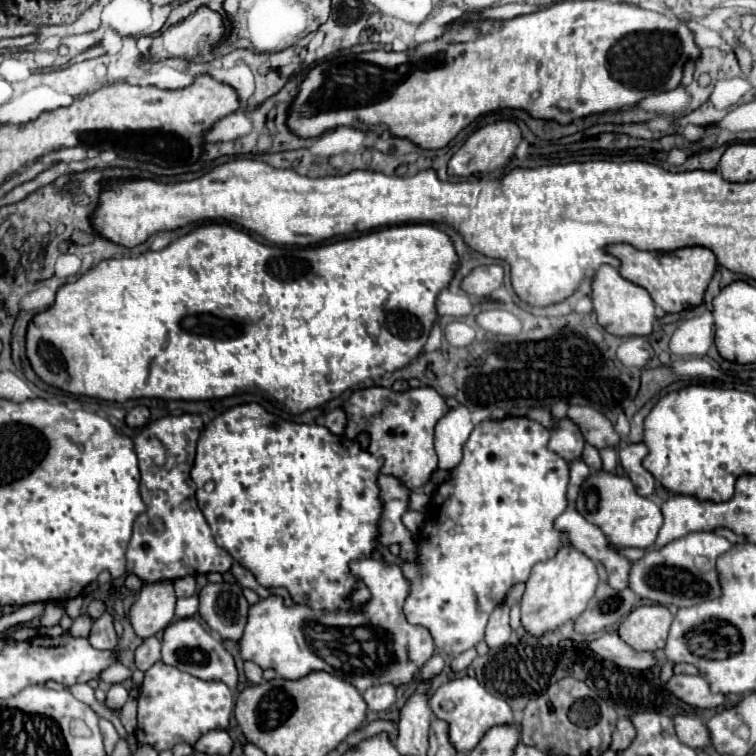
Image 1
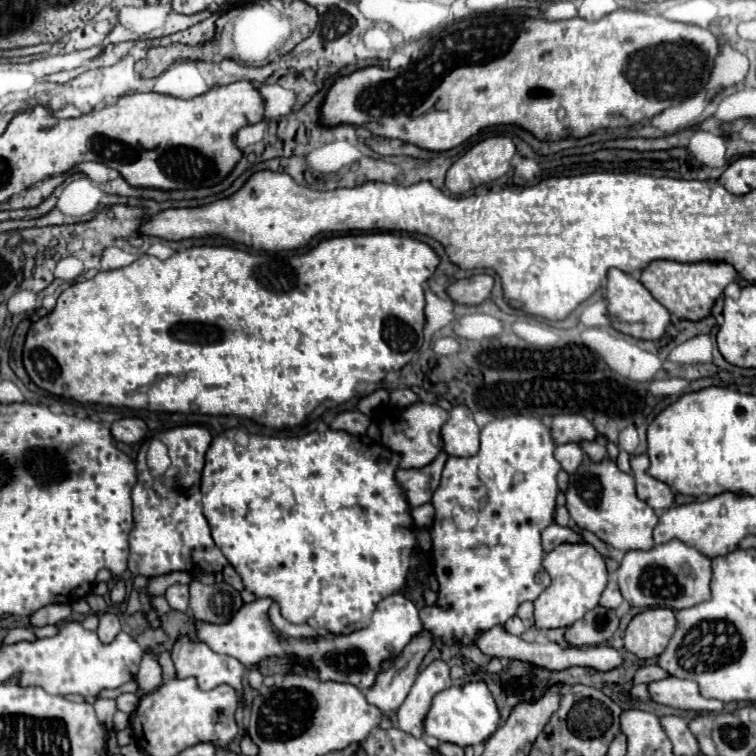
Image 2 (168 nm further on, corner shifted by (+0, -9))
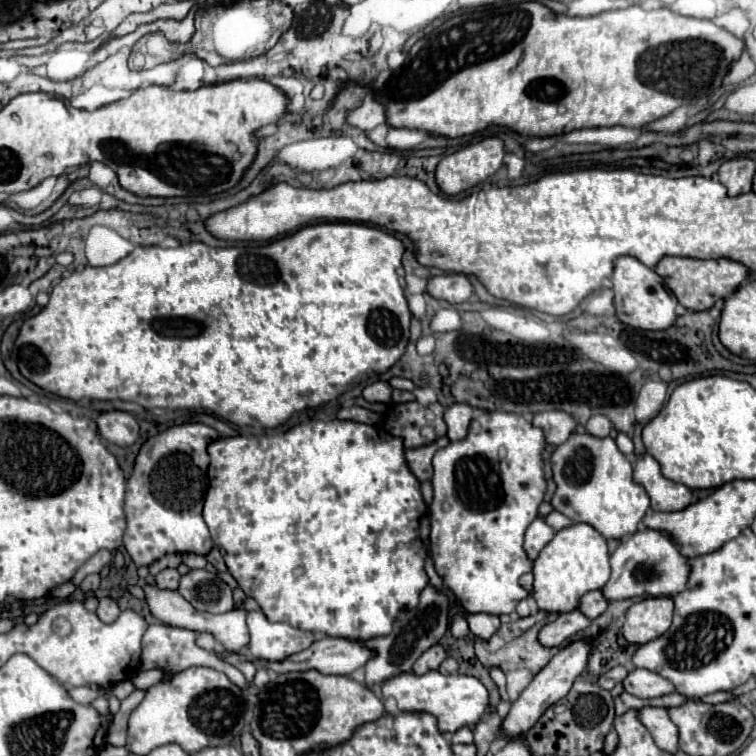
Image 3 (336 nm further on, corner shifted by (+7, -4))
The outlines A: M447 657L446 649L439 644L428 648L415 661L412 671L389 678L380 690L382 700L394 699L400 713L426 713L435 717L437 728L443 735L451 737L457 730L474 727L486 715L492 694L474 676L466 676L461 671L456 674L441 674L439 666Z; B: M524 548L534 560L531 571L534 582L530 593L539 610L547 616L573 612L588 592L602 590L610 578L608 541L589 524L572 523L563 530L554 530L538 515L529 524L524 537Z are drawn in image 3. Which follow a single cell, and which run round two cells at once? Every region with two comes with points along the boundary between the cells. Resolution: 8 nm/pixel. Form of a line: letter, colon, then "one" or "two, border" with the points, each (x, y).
A: two, border (437, 670), (430, 669), (421, 674), (411, 672)
B: two, border (557, 531), (536, 555), (534, 561)

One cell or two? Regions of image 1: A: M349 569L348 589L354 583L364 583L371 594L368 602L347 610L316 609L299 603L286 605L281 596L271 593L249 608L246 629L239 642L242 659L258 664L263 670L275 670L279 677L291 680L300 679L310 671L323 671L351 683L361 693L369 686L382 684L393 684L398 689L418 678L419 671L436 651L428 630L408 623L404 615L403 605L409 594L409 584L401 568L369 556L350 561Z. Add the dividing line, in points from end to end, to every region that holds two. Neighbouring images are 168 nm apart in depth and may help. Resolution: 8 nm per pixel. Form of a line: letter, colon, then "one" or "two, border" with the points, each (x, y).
A: one

